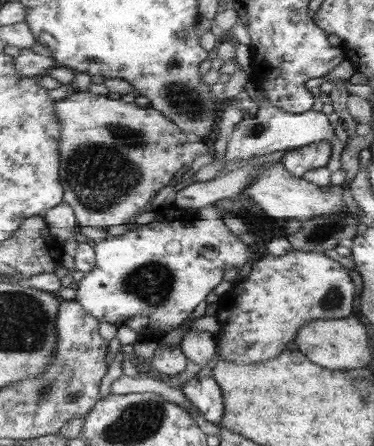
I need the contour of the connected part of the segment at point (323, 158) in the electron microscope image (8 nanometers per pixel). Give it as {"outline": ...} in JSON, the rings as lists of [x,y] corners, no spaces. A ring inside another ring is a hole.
{"outline":[[[322,140],[293,151],[286,151],[281,162],[293,176],[304,178],[310,170],[329,164],[331,150],[331,144]]]}

